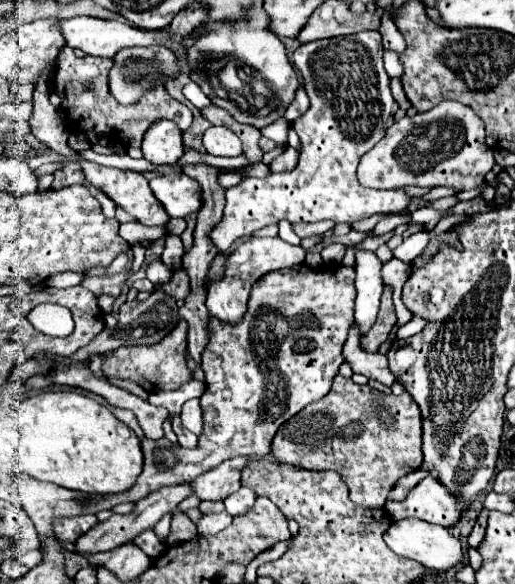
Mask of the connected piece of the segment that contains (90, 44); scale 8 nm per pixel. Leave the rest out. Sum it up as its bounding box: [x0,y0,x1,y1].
[61,16,171,58]

